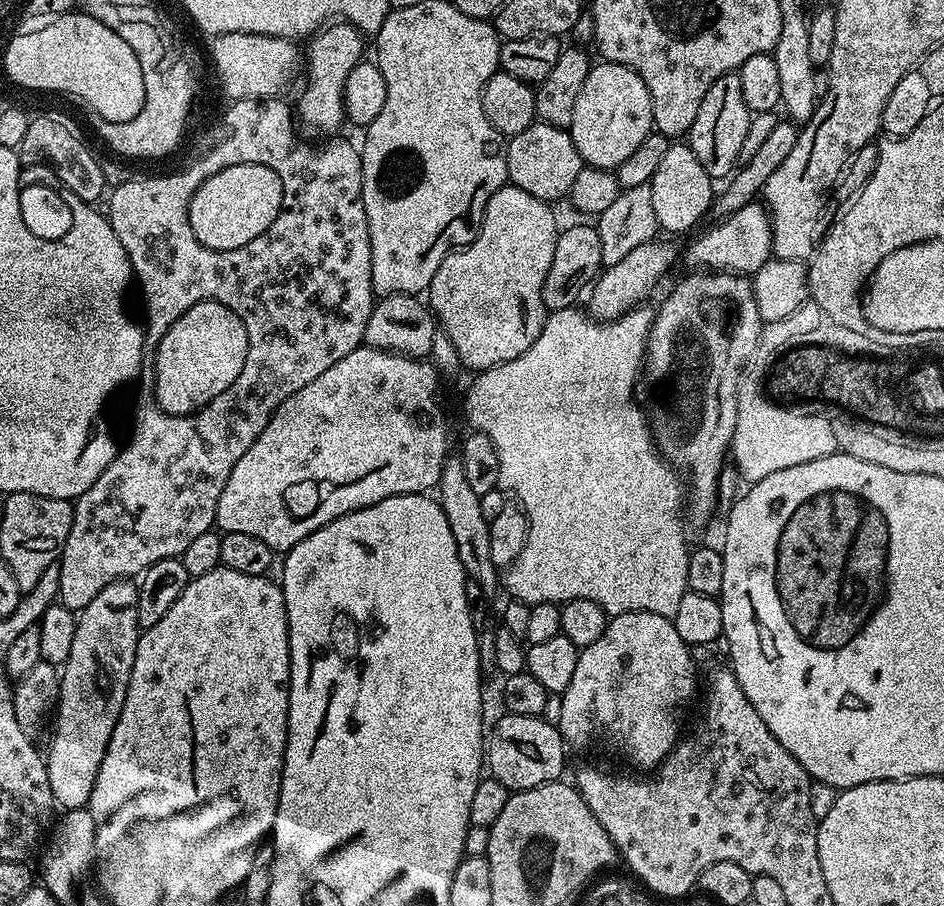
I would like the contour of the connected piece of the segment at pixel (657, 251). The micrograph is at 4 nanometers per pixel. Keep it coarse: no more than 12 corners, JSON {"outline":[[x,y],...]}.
{"outline":[[647,240],[601,271],[588,315],[613,320],[647,301],[678,248]]}

